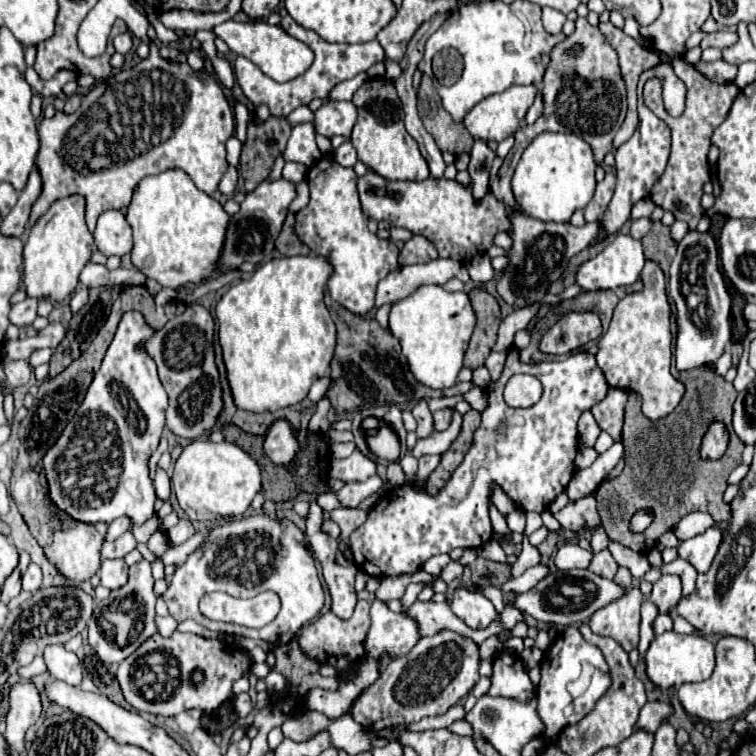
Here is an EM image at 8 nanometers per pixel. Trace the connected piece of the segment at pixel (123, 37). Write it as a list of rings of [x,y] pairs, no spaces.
[[[128,32],[118,34],[118,36],[114,38],[114,48],[116,48],[116,52],[120,52],[120,54],[128,54],[128,52],[132,50],[132,36],[130,36]]]

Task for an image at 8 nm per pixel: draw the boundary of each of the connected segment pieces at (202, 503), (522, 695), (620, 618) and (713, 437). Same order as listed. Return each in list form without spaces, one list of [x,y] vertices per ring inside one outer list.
[[[194,440],[190,442],[174,464],[172,488],[178,496],[180,508],[190,520],[216,520],[242,516],[254,496],[260,492],[260,468],[258,464],[236,444]]]
[[[500,652],[494,658],[492,668],[494,676],[492,676],[492,686],[488,690],[490,696],[504,696],[520,702],[528,702],[534,698],[534,686],[528,678],[528,670],[524,668],[520,656]]]
[[[630,588],[620,600],[596,610],[590,618],[590,628],[594,634],[612,636],[620,646],[630,652],[638,646],[638,626],[640,626],[640,604],[644,596],[640,588]]]
[[[716,422],[706,432],[706,436],[702,440],[702,446],[700,446],[700,454],[716,460],[716,458],[720,458],[724,454],[726,446],[728,446],[728,432],[724,430],[724,424]]]

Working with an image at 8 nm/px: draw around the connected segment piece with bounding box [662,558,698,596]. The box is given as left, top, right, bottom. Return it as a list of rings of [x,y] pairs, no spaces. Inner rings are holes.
[[[676,558],[670,564],[664,564],[662,574],[678,574],[682,578],[682,596],[688,596],[694,590],[696,576],[698,576],[698,572],[692,568],[692,564],[688,564],[686,560],[680,560],[680,558]]]

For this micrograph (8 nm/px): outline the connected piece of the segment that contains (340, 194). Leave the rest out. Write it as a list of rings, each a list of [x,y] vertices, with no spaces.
[[[320,158],[308,170],[310,202],[296,214],[298,238],[316,254],[326,254],[334,266],[334,274],[328,280],[328,292],[332,300],[342,304],[352,314],[366,314],[374,308],[376,286],[388,272],[398,268],[398,248],[394,242],[380,240],[368,230],[368,218],[360,208],[356,196],[356,172],[336,164],[332,158]]]

